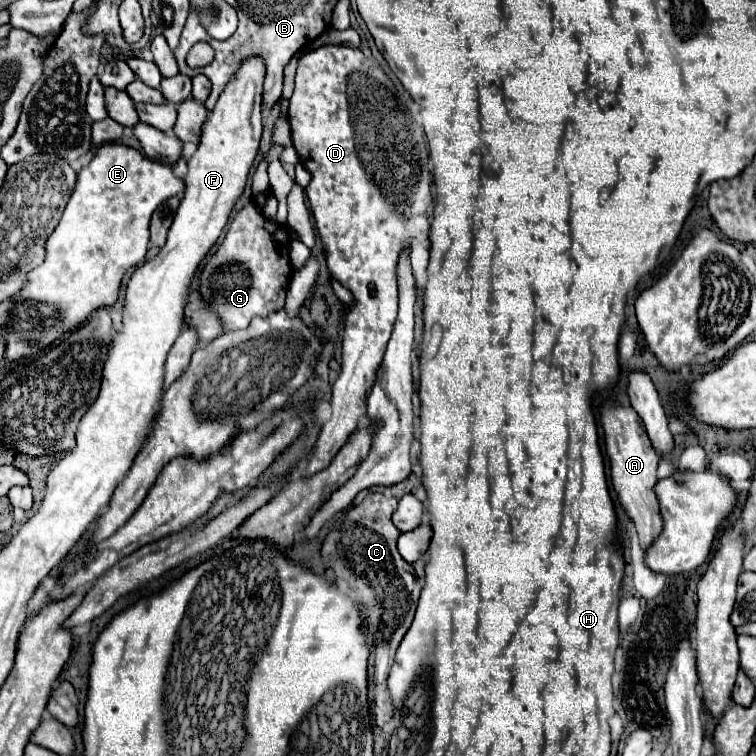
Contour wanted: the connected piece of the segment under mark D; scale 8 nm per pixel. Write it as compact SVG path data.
M323 46L303 54L297 66L295 92L289 100L287 118L299 160L311 172L311 182L305 188L305 194L309 198L315 226L323 244L327 270L333 280L341 282L355 296L355 306L349 308L345 316L341 374L333 384L331 400L333 414L321 426L313 456L305 468L305 474L313 476L315 472L329 466L331 458L335 458L351 432L361 424L361 418L365 418L365 400L383 360L385 346L397 316L395 268L399 262L399 252L403 252L403 244L407 244L407 250L413 246L429 248L433 178L423 132L415 130L405 104L399 100L397 90L383 68L373 58L365 58L359 48Z

